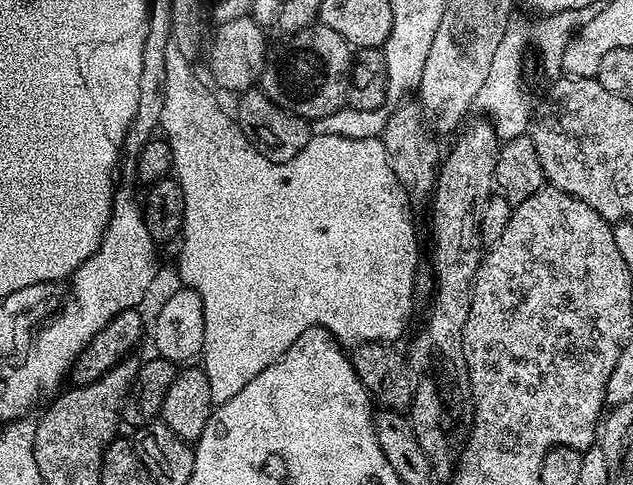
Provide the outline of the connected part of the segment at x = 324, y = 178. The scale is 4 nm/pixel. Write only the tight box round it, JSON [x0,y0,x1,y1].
[159,43,419,406]

